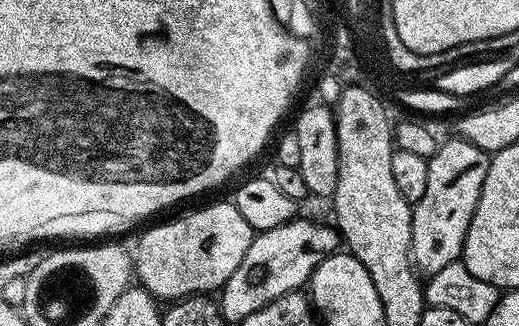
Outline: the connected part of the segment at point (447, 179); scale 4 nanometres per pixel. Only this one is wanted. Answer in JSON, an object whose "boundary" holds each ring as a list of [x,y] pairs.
{"boundary":[[[444,139],[429,157],[425,194],[421,194],[411,209],[411,262],[427,278],[462,257],[463,243],[485,186],[485,174],[489,174],[491,165],[488,152],[468,140],[454,139]]]}

